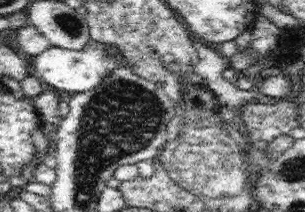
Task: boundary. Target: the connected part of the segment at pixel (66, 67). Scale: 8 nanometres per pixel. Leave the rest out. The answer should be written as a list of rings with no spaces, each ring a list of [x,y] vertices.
[[[92,40],[86,42],[82,50],[51,46],[35,56],[31,72],[44,85],[54,90],[65,90],[71,95],[86,92],[96,88],[116,68],[116,57],[110,55],[109,46]]]

